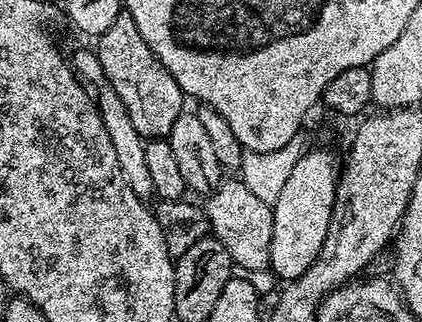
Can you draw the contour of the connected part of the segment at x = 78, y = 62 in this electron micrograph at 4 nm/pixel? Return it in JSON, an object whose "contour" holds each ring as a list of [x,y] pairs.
{"contour":[[[87,49],[77,50],[75,57],[73,56],[73,68],[84,85],[92,90],[99,89],[99,93],[94,94],[95,104],[99,106],[101,121],[105,123],[105,129],[109,131],[113,151],[117,151],[117,167],[121,167],[121,179],[125,179],[133,195],[141,199],[150,198],[153,194],[153,182],[145,160],[145,139],[129,120],[129,113],[125,111],[125,103],[121,103],[121,95],[117,95],[117,91],[113,91],[113,87],[108,85],[105,71],[101,71],[98,52],[91,50],[90,53]]]}

